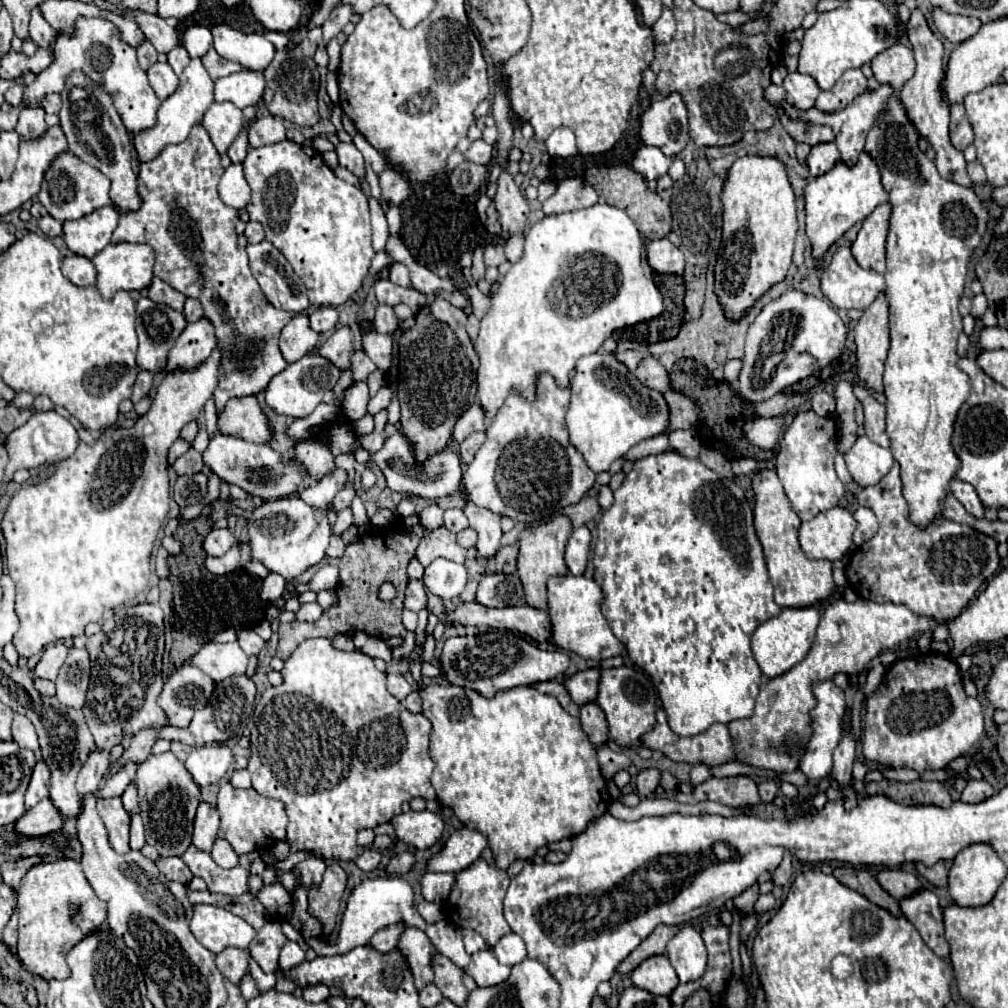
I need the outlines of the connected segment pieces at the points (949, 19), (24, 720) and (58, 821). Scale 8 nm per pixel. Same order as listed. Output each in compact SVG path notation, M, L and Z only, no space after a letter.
M938 7L934 9L932 19L934 19L936 29L938 29L948 41L952 41L954 45L964 43L966 39L970 39L972 35L976 35L978 29L982 27L982 21L976 19L976 17L952 15L952 13L946 13L946 11L938 9Z
M16 713L14 715L14 723L12 723L12 737L20 747L32 749L36 755L40 755L40 747L38 747L38 737L34 731L34 725L30 723L28 717Z
M42 799L32 811L26 811L24 817L16 821L16 831L20 835L46 835L60 831L64 825L64 815L52 803L52 799Z

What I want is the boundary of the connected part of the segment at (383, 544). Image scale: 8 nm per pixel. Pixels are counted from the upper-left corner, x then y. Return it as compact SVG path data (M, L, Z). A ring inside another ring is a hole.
M412 515L408 519L396 521L392 527L384 531L386 537L378 537L378 533L366 533L360 541L346 547L346 553L334 563L340 567L340 587L338 587L338 605L324 611L322 619L316 623L280 623L278 629L278 649L276 657L286 661L292 651L304 641L314 637L334 637L334 635L352 635L356 631L366 631L368 635L388 639L390 635L400 635L404 645L394 649L396 657L408 657L416 649L416 635L402 625L402 609L404 609L404 589L408 585L406 567L416 553L420 539L424 537L424 529L418 523L418 517ZM400 525L408 525L410 533L402 533ZM384 583L392 583L396 587L396 597L392 601L382 601L378 597L380 587Z

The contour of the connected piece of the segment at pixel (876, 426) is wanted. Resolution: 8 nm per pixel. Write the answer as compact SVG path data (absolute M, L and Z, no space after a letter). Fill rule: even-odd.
M854 385L854 395L864 405L866 437L882 447L890 447L890 437L886 433L886 407L880 405L862 385Z

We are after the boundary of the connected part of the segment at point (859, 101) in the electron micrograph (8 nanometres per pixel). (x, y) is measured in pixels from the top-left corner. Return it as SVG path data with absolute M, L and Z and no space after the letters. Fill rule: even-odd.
M770 85L766 89L766 99L778 107L784 107L784 111L792 111L792 115L800 115L800 119L808 119L810 123L824 123L824 125L830 125L834 135L836 135L836 147L840 151L840 161L846 163L846 165L854 165L858 155L862 153L864 149L864 141L866 141L866 133L870 131L870 127L876 123L876 115L884 109L884 103L888 101L888 97L894 95L894 89L890 85L880 85L878 91L866 91L862 93L860 97L856 97L848 107L844 107L842 111L838 113L832 113L832 115L824 115L820 111L816 111L814 107L810 111L796 111L796 107L788 105L784 99L782 99L782 87L780 85Z

